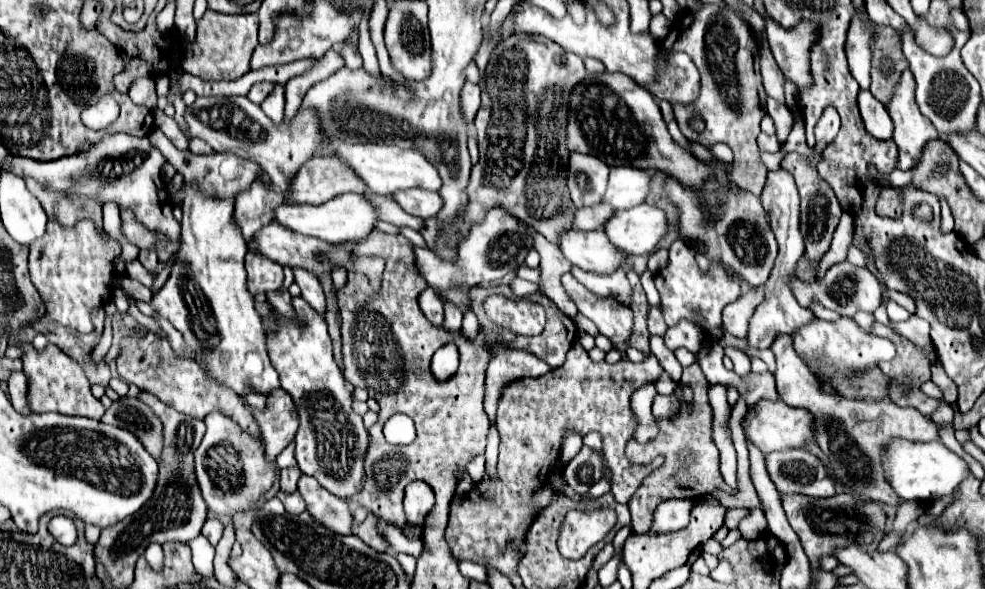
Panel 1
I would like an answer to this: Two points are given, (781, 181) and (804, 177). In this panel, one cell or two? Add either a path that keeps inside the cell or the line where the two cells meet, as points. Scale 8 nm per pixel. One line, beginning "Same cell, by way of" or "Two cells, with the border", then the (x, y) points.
Two cells, with the border (781, 168), (793, 174), (800, 195), (800, 230), (805, 240), (805, 252), (801, 259)

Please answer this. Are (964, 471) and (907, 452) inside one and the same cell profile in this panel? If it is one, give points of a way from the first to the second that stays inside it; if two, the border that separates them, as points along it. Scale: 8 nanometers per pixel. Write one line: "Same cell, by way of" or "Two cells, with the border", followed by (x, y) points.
Same cell, by way of (953, 470)

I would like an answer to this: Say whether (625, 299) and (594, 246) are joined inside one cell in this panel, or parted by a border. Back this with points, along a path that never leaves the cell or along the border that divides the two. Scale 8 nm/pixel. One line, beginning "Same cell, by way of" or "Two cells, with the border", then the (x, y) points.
Two cells, with the border (574, 266), (580, 267), (585, 271), (591, 273), (598, 273), (601, 275), (614, 273), (615, 271), (617, 271), (617, 269), (620, 268), (626, 269)

